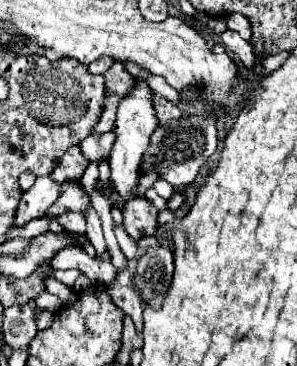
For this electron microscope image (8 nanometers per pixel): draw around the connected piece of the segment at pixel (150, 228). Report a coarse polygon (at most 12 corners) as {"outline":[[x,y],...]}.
{"outline":[[134,198],[124,228],[134,240],[156,236],[158,210]]}

